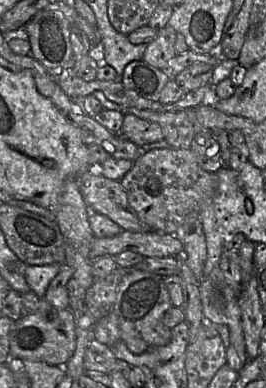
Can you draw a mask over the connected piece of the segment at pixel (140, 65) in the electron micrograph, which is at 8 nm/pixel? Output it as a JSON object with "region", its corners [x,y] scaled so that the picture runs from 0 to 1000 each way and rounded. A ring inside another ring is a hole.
{"region":[[[515,155],[474,168],[455,204],[477,229],[500,232],[549,255],[594,260],[609,229],[643,198],[609,178],[541,155]]]}

